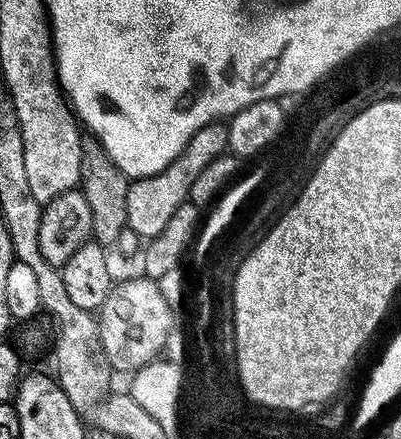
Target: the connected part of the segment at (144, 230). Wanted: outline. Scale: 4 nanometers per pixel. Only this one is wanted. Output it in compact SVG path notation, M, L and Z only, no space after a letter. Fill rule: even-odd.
M221 122L211 123L196 132L191 142L183 146L181 153L162 172L134 179L127 190L127 218L124 221L127 227L140 238L152 238L159 234L175 210L179 210L179 206L188 201L191 185L195 183L195 178L199 178L199 173L206 166L211 166L215 158L226 155L228 142L228 127Z

